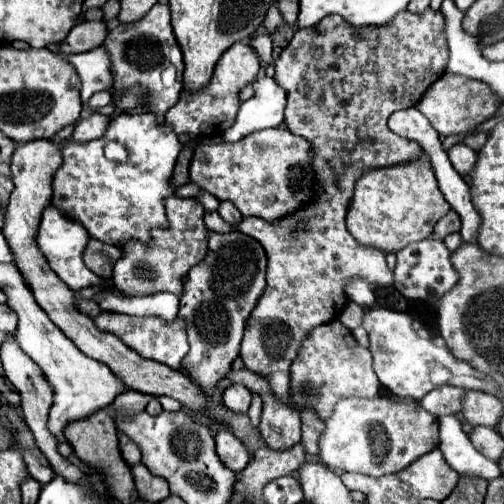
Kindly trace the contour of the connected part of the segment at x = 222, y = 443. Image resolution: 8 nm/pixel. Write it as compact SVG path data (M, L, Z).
M221 430L215 434L217 444L217 456L233 472L241 472L249 464L249 452L247 446L229 430Z

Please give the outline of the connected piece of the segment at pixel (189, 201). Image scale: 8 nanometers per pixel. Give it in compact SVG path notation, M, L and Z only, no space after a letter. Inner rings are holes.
M177 192L165 198L168 228L151 230L151 244L141 244L131 240L121 246L121 258L113 266L111 274L111 292L123 296L147 296L155 292L171 292L181 296L181 280L187 272L197 266L207 254L207 226L203 222L205 208L195 198L181 198Z

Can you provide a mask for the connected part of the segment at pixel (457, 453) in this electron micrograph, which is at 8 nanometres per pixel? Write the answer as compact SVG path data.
M443 416L439 418L439 450L443 452L447 464L459 474L483 476L485 480L493 480L501 476L501 468L497 462L487 460L481 452L475 450L469 436L463 434L459 418Z

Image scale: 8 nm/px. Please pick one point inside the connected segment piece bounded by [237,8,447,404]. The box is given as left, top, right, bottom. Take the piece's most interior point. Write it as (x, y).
(342, 82)

